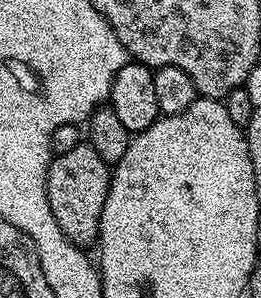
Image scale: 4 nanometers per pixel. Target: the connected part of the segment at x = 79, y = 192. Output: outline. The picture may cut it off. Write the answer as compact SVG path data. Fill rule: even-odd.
M81 143L64 153L52 156L47 167L47 198L53 211L53 219L57 219L57 227L69 239L80 247L94 246L99 240L101 227L101 211L105 207L107 192L111 186L111 169L93 151L89 143Z

